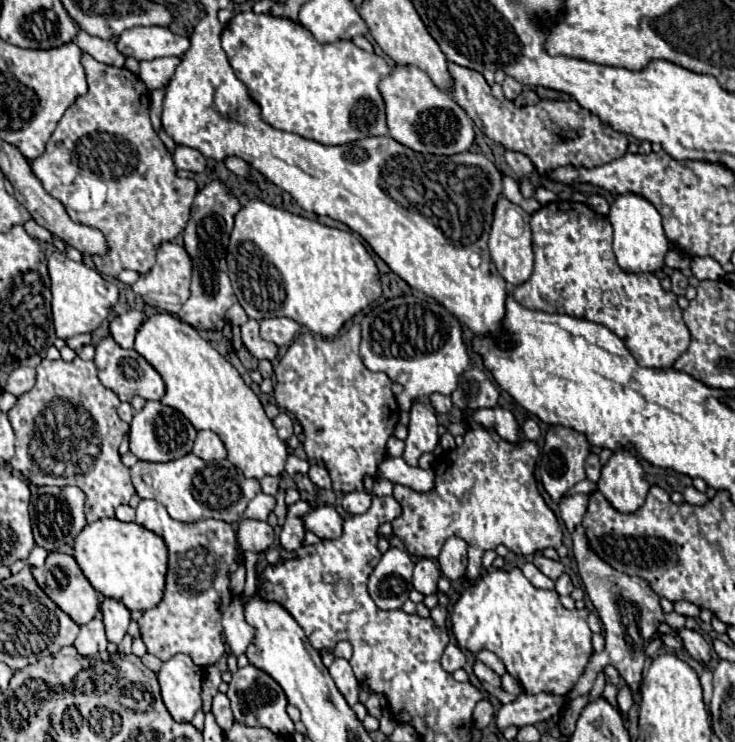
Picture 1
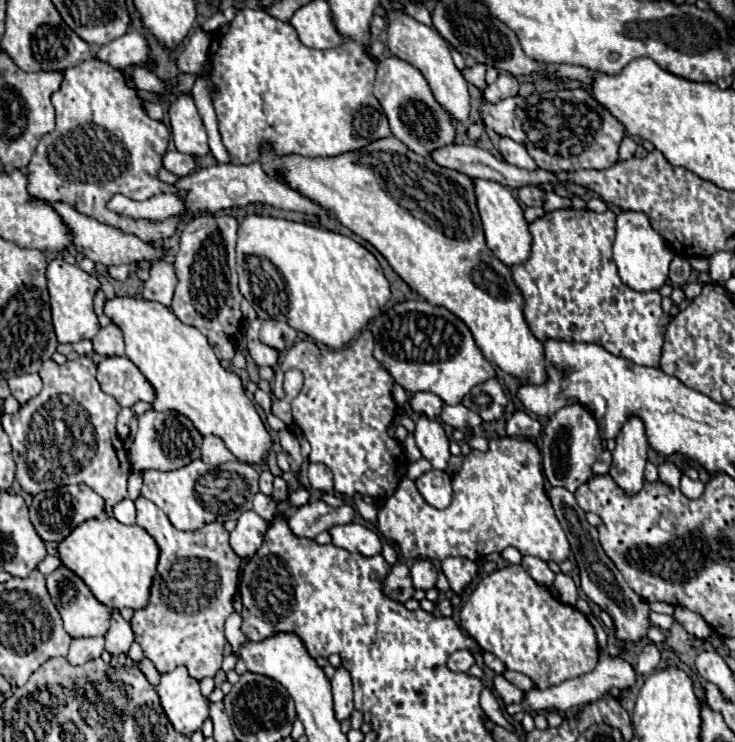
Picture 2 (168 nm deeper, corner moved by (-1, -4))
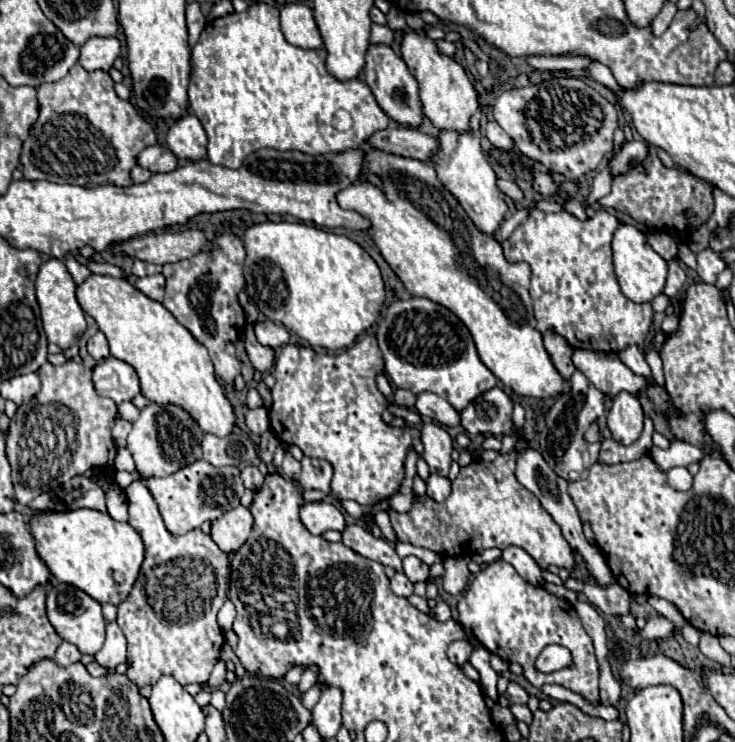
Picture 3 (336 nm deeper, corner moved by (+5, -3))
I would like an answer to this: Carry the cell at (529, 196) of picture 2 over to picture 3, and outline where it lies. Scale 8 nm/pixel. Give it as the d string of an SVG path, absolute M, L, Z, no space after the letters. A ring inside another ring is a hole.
M498 180L498 190L512 200L522 200L522 190L512 180Z

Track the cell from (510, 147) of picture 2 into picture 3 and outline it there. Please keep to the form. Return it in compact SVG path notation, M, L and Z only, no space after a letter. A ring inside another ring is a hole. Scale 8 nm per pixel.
M490 120L486 124L486 138L490 140L492 146L498 146L498 148L512 148L512 138L494 122Z

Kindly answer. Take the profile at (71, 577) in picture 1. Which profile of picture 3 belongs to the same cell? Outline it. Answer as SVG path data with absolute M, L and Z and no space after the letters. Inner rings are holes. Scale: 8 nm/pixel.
M54 582L52 590L46 598L46 610L48 610L48 618L52 622L52 626L56 628L58 636L74 646L78 646L78 650L82 654L90 654L94 656L104 642L104 628L106 628L106 620L102 616L102 608L100 604L90 598L86 592L70 586L70 584L62 584L62 582Z

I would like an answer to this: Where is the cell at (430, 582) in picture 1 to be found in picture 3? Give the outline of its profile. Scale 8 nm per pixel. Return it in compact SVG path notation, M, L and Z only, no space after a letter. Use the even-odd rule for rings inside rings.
M406 556L402 560L404 574L410 578L410 582L426 582L430 576L430 568L416 556Z

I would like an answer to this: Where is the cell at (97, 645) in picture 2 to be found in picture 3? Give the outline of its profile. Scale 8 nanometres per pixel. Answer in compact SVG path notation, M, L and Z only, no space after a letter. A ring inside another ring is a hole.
M62 642L60 648L56 650L54 662L58 662L58 666L70 666L70 664L78 662L80 656L82 656L82 654L80 654L80 650L78 650L74 644L70 644L70 642Z

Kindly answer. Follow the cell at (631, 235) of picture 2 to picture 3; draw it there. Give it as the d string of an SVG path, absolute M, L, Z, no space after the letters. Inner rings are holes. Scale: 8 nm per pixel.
M626 224L616 230L612 240L612 252L614 252L614 268L618 284L626 298L642 304L642 302L652 302L658 294L662 294L668 276L668 262L648 246L646 236L636 226Z

